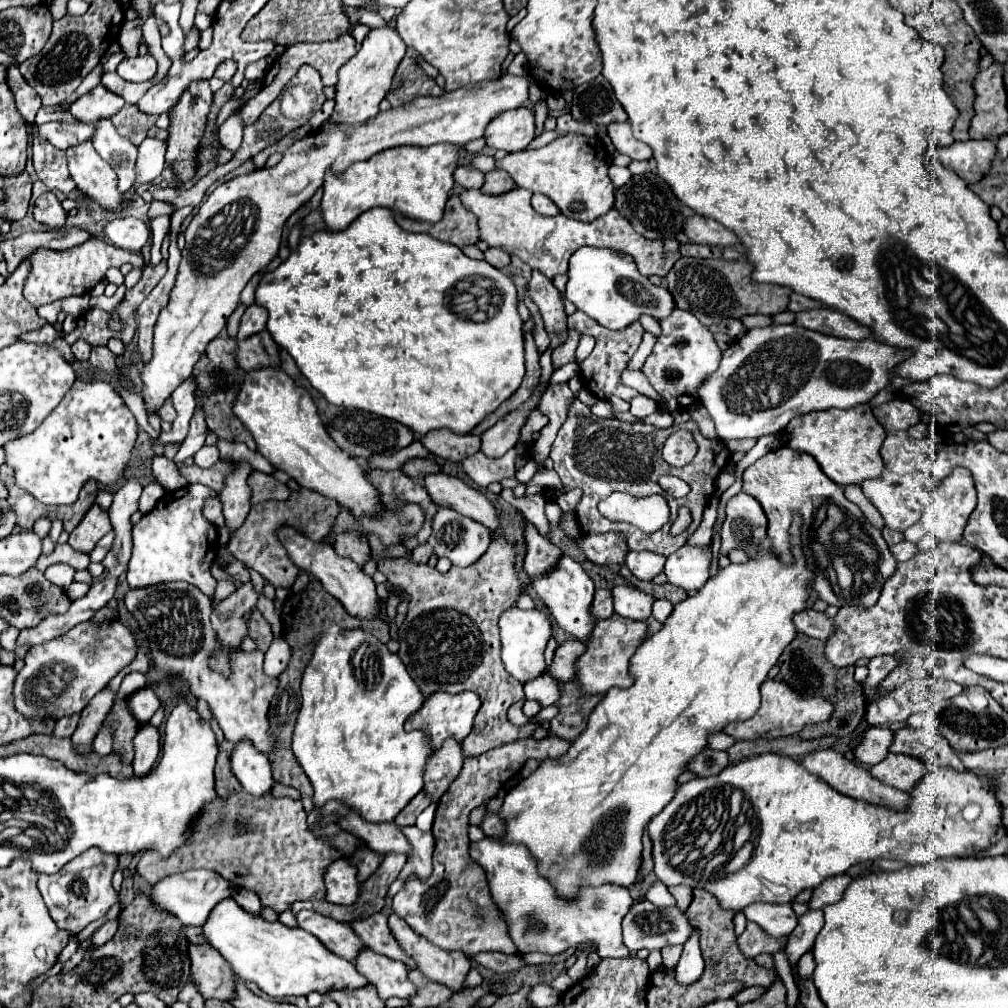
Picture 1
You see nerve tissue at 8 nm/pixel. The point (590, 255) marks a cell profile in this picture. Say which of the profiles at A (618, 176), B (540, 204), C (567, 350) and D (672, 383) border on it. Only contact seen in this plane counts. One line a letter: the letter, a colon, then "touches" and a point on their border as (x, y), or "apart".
A: apart
B: apart
C: apart
D: touches (667, 315)

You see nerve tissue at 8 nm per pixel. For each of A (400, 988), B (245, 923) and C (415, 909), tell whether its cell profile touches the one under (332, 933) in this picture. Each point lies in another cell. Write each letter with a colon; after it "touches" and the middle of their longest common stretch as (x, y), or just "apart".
A: touches (357, 952)
B: touches (323, 944)
C: apart

